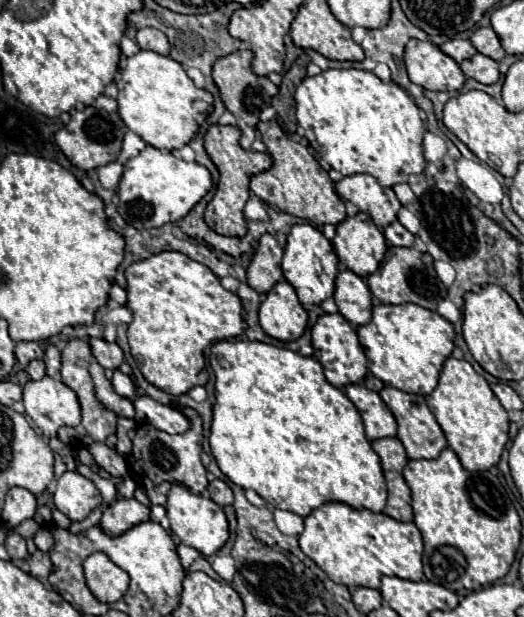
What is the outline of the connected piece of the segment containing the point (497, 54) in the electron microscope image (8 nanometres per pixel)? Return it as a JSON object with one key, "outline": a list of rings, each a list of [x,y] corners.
{"outline":[[[476,28],[470,34],[470,42],[480,54],[490,56],[496,62],[500,62],[506,56],[506,52],[500,46],[500,40],[498,40],[498,36],[496,36],[496,32],[492,28]]]}

